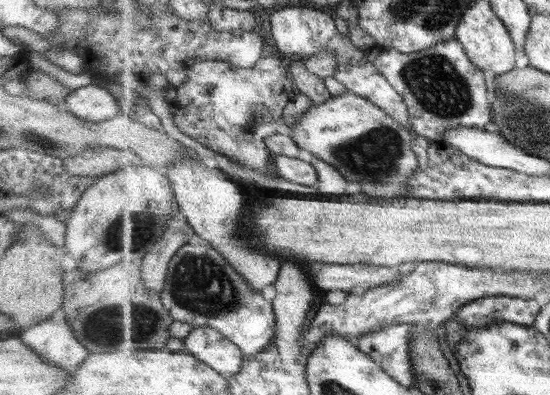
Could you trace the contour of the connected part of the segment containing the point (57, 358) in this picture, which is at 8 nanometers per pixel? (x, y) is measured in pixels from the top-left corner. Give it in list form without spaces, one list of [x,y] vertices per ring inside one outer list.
[[[47,318],[20,332],[17,337],[25,346],[45,362],[59,366],[64,374],[74,373],[89,353],[77,342],[64,318],[59,321]]]

